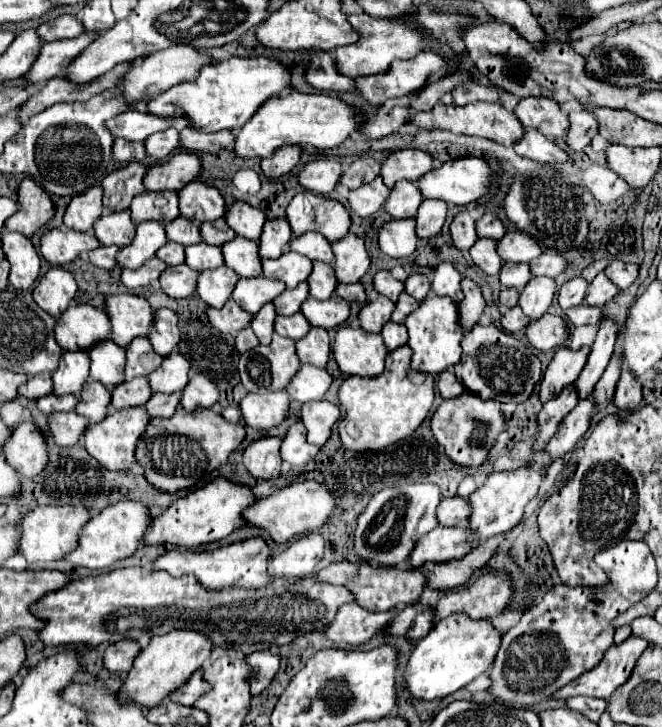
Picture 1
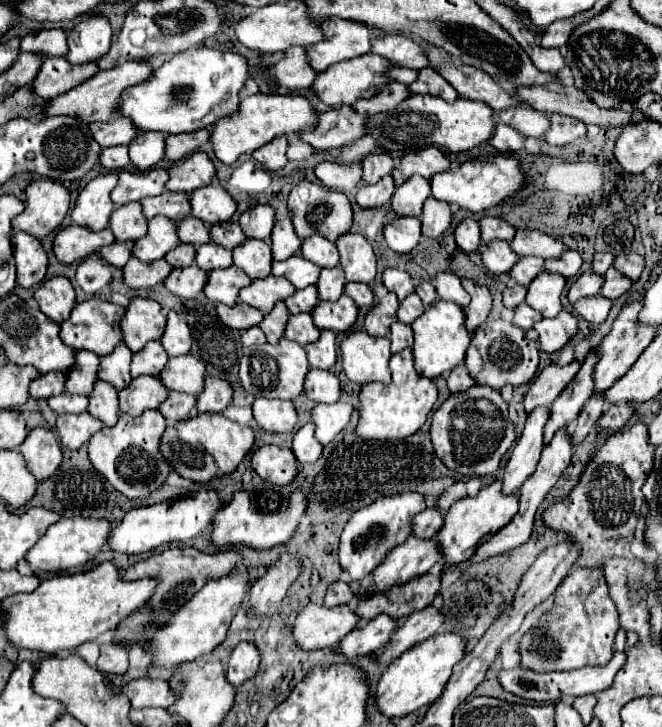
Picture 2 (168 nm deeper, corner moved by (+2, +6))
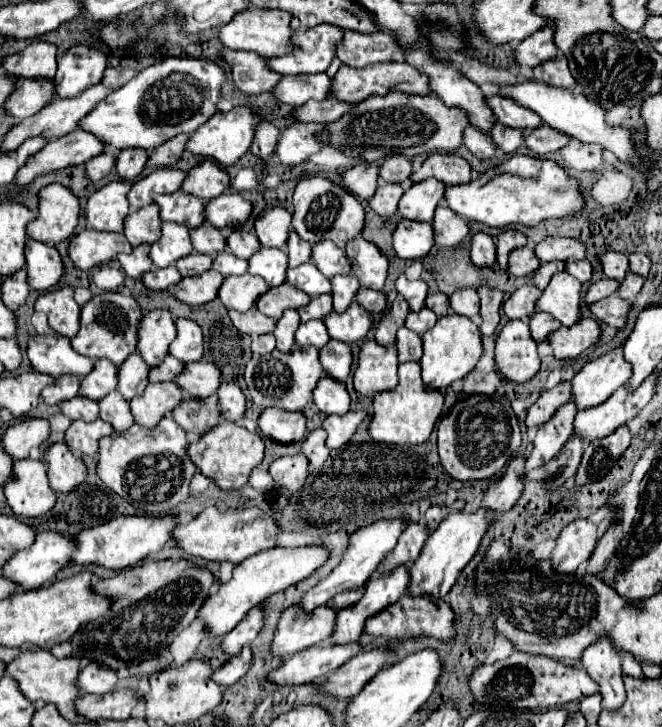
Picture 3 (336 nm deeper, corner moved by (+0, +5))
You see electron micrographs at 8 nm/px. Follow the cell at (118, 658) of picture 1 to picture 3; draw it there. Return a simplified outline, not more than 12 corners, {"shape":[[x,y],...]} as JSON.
{"shape":[[99,662],[79,674],[79,690],[91,694],[111,692],[117,672]]}

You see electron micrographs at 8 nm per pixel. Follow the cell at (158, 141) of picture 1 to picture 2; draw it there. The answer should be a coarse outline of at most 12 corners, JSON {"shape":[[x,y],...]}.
{"shape":[[135,135],[129,159],[137,171],[155,167],[165,153],[165,135]]}

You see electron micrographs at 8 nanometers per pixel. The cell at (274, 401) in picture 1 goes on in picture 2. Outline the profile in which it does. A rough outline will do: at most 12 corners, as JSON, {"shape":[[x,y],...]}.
{"shape":[[257,399],[253,417],[269,433],[293,431],[295,405]]}

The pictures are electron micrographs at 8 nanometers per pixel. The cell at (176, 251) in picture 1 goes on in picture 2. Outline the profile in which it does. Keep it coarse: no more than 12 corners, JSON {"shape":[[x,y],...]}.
{"shape":[[181,243],[165,259],[171,267],[189,267],[195,261],[195,247]]}

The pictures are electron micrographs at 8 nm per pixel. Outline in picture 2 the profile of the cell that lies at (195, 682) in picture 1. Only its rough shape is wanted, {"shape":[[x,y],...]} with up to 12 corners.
{"shape":[[135,679],[119,687],[131,709],[169,707],[163,679]]}

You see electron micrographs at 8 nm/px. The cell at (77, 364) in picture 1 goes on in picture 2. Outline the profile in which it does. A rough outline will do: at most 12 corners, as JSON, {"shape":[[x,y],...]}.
{"shape":[[75,351],[77,367],[69,371],[65,391],[89,395],[97,383],[101,359]]}

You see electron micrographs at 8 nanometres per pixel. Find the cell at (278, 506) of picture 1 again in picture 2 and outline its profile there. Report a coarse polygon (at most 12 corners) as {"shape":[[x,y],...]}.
{"shape":[[245,491],[211,521],[217,549],[273,549],[287,543],[307,499],[265,515]]}

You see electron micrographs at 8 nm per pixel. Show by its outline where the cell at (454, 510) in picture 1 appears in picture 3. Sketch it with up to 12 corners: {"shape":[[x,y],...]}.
{"shape":[[411,522],[395,550],[379,566],[379,574],[415,562],[429,528]]}

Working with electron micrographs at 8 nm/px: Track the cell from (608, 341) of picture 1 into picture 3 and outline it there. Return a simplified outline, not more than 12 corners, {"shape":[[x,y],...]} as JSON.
{"shape":[[567,402],[533,440],[525,470],[539,468],[569,440],[575,404]]}

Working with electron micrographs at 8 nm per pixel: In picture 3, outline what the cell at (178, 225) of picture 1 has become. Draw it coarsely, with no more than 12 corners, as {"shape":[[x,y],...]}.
{"shape":[[211,224],[191,230],[193,250],[215,256],[225,236]]}

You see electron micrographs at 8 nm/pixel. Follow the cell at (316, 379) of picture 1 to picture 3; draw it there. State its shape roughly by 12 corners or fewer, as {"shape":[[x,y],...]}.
{"shape":[[323,376],[313,392],[325,414],[345,414],[349,394],[343,382]]}

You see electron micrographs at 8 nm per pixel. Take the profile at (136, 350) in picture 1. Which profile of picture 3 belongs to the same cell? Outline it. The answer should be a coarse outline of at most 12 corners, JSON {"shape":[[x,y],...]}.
{"shape":[[171,354],[151,368],[149,382],[169,382],[183,370]]}

